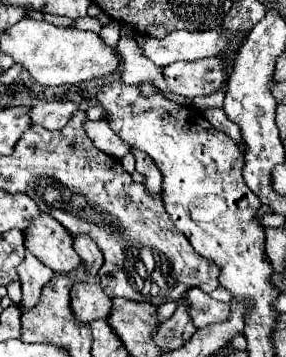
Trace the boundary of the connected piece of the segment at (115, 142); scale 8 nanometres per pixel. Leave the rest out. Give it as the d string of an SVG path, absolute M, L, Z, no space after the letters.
M85 119L85 133L93 141L93 145L97 145L97 149L101 149L103 153L109 153L109 157L121 159L131 151L131 147L117 133L113 133L109 121L105 119L103 121Z

